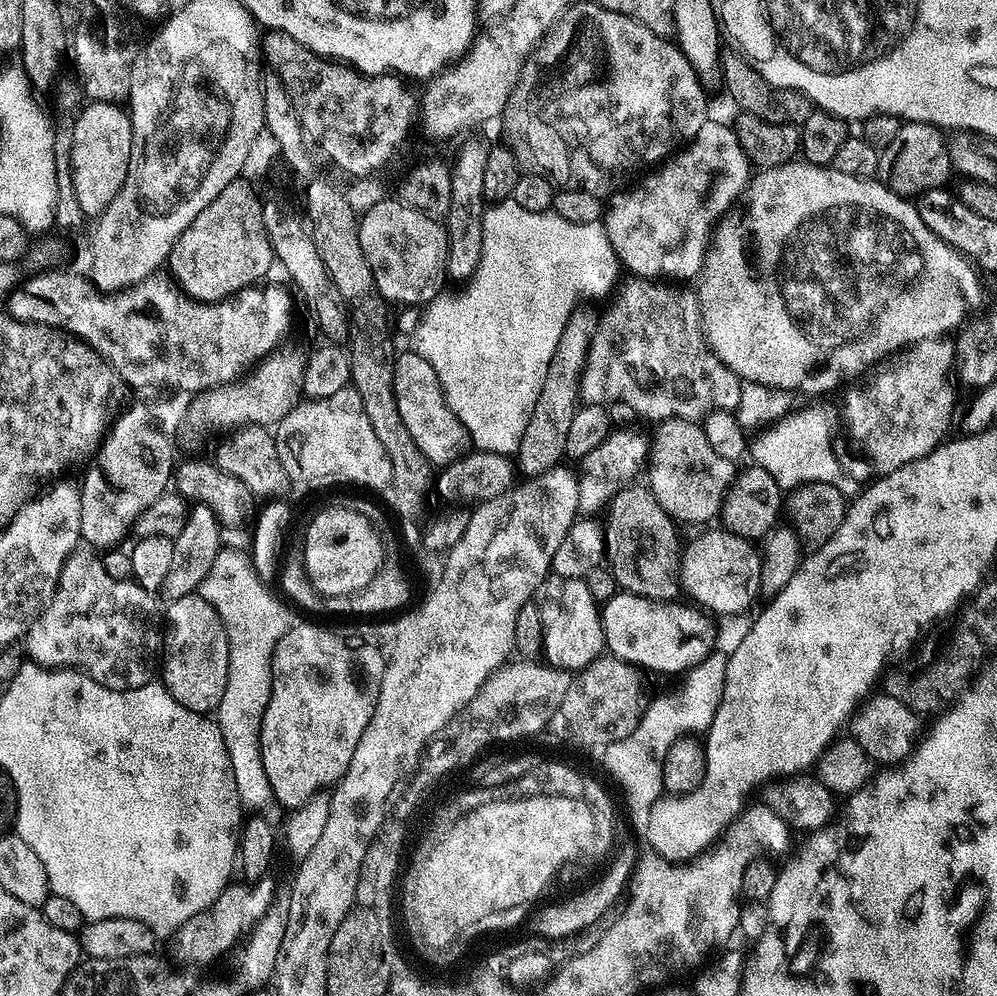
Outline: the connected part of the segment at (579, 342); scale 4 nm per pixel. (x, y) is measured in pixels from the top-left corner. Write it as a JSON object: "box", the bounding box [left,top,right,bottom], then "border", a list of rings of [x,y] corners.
{"box":[514,310,593,477],"border":[[[577,310],[568,319],[568,325],[565,326],[562,338],[554,350],[554,358],[550,358],[542,390],[538,390],[538,402],[534,402],[530,422],[526,422],[526,430],[514,454],[514,464],[519,475],[521,472],[521,477],[542,475],[565,459],[566,434],[580,400],[580,376],[584,372],[584,363],[588,357],[588,347],[593,334],[593,329],[590,324],[588,328],[588,320],[582,312]]]}

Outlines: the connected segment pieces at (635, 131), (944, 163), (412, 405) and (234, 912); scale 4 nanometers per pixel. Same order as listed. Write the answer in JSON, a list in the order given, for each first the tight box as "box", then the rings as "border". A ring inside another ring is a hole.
[{"box":[502,2,710,198],"border":[[[576,2],[568,11],[558,17],[556,23],[549,28],[548,32],[540,39],[540,43],[526,58],[502,113],[502,121],[504,120],[503,143],[514,154],[517,164],[525,173],[543,176],[557,189],[569,188],[572,192],[580,191],[585,192],[588,196],[608,198],[613,193],[621,191],[633,179],[631,176],[635,172],[643,173],[685,147],[696,137],[698,130],[702,130],[702,126],[708,123],[710,119],[708,100],[704,97],[702,87],[704,86],[696,72],[693,71],[690,62],[671,39],[654,34],[654,30],[642,26],[642,22],[638,22],[634,18],[626,18],[626,14],[611,12],[598,6],[595,2],[588,2],[588,4]]]},{"box":[879,120,954,198],"border":[[[913,120],[901,123],[898,135],[890,141],[890,146],[879,149],[879,153],[880,183],[905,198],[916,198],[926,190],[947,185],[949,183],[947,180],[954,176],[945,135],[933,124]]]},{"box":[392,350,470,466],"border":[[[408,350],[401,356],[399,353],[392,361],[392,385],[398,418],[402,418],[406,434],[414,438],[418,450],[426,454],[433,466],[453,464],[465,455],[470,444],[468,434],[464,431],[462,422],[458,422],[454,410],[450,410],[440,384],[436,381],[434,370],[430,362],[426,362],[426,358],[422,358],[415,350]]]},{"box":[174,874,277,966],"border":[[[267,874],[251,882],[229,883],[209,908],[187,920],[174,934],[176,956],[180,959],[177,961],[184,966],[212,964],[219,956],[228,951],[231,953],[247,937],[252,927],[268,913],[268,907],[277,899],[276,884],[271,878]]]}]

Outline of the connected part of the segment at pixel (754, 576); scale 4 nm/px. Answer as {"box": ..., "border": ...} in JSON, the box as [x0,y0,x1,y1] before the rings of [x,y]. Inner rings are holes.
{"box":[678,530,761,616],"border":[[[727,530],[704,532],[692,545],[683,549],[680,557],[678,583],[685,593],[693,596],[701,609],[720,616],[736,616],[752,604],[755,596],[761,595],[761,553],[750,540]]]}

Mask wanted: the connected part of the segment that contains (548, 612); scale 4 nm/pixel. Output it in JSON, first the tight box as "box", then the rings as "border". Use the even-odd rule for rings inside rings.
{"box":[534,574,605,670],"border":[[[549,574],[537,588],[534,602],[542,614],[542,656],[551,667],[583,670],[601,659],[605,646],[600,608],[590,594],[587,579]]]}

